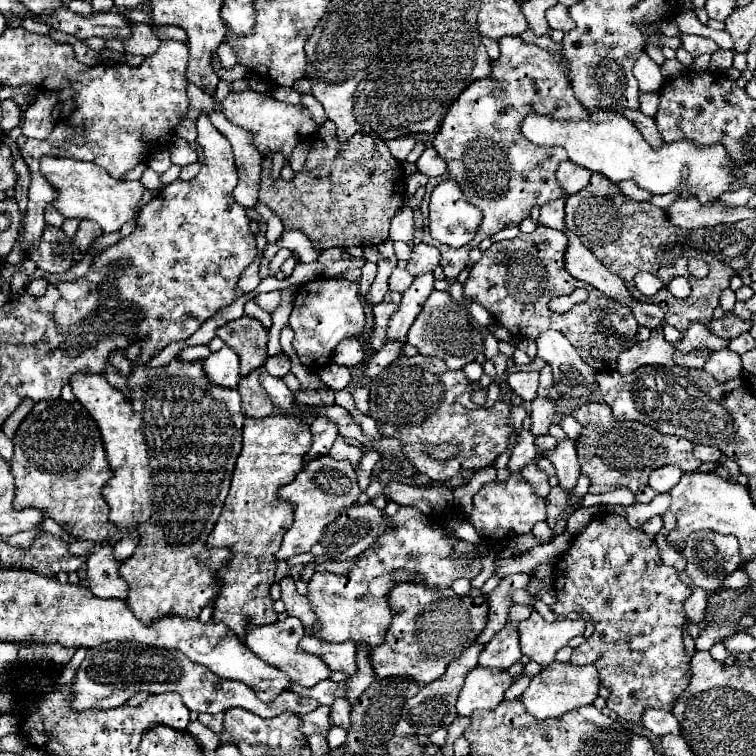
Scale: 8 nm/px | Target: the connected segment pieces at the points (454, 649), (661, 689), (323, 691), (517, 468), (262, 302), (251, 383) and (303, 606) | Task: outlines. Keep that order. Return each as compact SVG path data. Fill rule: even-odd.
M403 582L391 588L391 596L387 596L387 600L391 604L391 614L393 614L391 628L387 630L385 642L371 648L369 652L375 680L383 680L387 676L407 676L419 684L429 684L431 680L437 680L439 676L443 676L449 662L455 660L455 656L459 656L459 652L463 652L467 644L473 644L477 640L479 632L485 628L487 622L487 606L483 596L477 598L457 596L451 588L437 590L437 588L423 588L421 584Z
M599 514L595 516L589 526L577 534L571 542L571 548L557 560L555 564L555 596L557 596L557 602L553 604L553 612L555 614L561 614L561 616L567 616L569 612L577 612L579 616L583 616L591 626L593 626L593 632L587 636L587 640L577 646L573 650L573 656L571 656L571 664L591 664L597 668L599 672L599 678L601 678L601 686L609 688L611 690L611 696L607 698L607 708L611 712L617 712L621 720L627 720L627 722L639 722L641 720L641 714L643 714L643 708L645 706L653 706L653 708L663 708L663 710L671 710L671 704L679 698L679 694L687 688L689 684L689 658L683 650L683 624L687 620L685 616L685 610L683 610L683 602L691 596L691 588L687 584L683 584L679 578L677 578L677 570L673 566L665 566L661 564L659 560L659 552L657 552L657 546L655 542L641 530L635 530L627 524L627 520L619 514Z
M321 680L319 684L315 684L313 688L303 688L299 684L291 684L289 688L291 692L297 692L299 696L307 696L307 698L313 698L317 700L319 704L327 704L331 706L335 702L335 698L343 698L345 696L345 682L341 684L335 684L331 680Z
M521 430L517 436L517 444L511 450L511 460L509 460L509 472L519 474L527 464L533 464L537 458L537 446L535 446L535 436L529 430Z
M277 290L277 294L257 294L255 296L255 302L265 310L265 312L273 312L275 308L277 308L277 304L279 304L279 290Z
M261 368L253 370L247 378L239 380L239 394L241 394L241 410L249 418L267 418L277 412L277 408L267 400L267 392L263 392L263 386L259 384L259 372Z
M285 576L281 582L279 582L279 588L281 588L281 602L285 604L285 612L289 616L295 616L303 622L303 626L307 630L311 630L311 626L315 624L315 612L311 610L309 602L305 596L297 594L295 590L295 580L291 576Z

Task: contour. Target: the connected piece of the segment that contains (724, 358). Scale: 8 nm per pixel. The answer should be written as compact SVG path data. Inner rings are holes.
M719 350L713 352L711 360L705 364L705 370L719 382L727 382L731 378L739 378L741 376L741 358L739 354L731 352L731 350Z

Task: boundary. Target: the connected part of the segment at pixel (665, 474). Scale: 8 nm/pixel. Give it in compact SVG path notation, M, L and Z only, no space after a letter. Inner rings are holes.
M663 466L663 468L657 468L651 472L649 476L649 486L663 494L663 492L669 492L671 486L675 486L679 482L679 478L683 476L683 472L677 468L677 466Z

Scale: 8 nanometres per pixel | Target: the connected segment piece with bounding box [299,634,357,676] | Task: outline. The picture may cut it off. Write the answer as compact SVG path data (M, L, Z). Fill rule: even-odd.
M303 636L299 642L299 648L319 656L331 670L341 670L347 676L357 672L355 662L355 642L341 642L341 644L327 644L325 640L319 640L315 636Z

